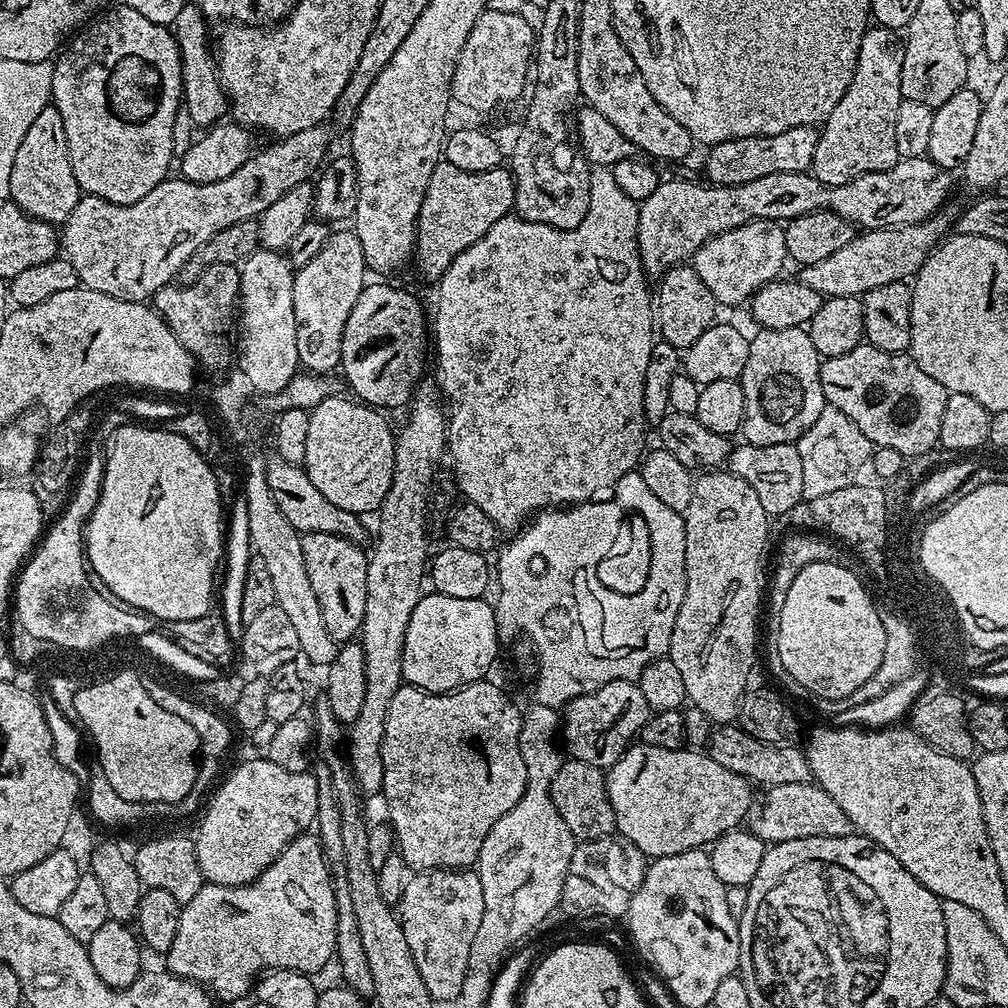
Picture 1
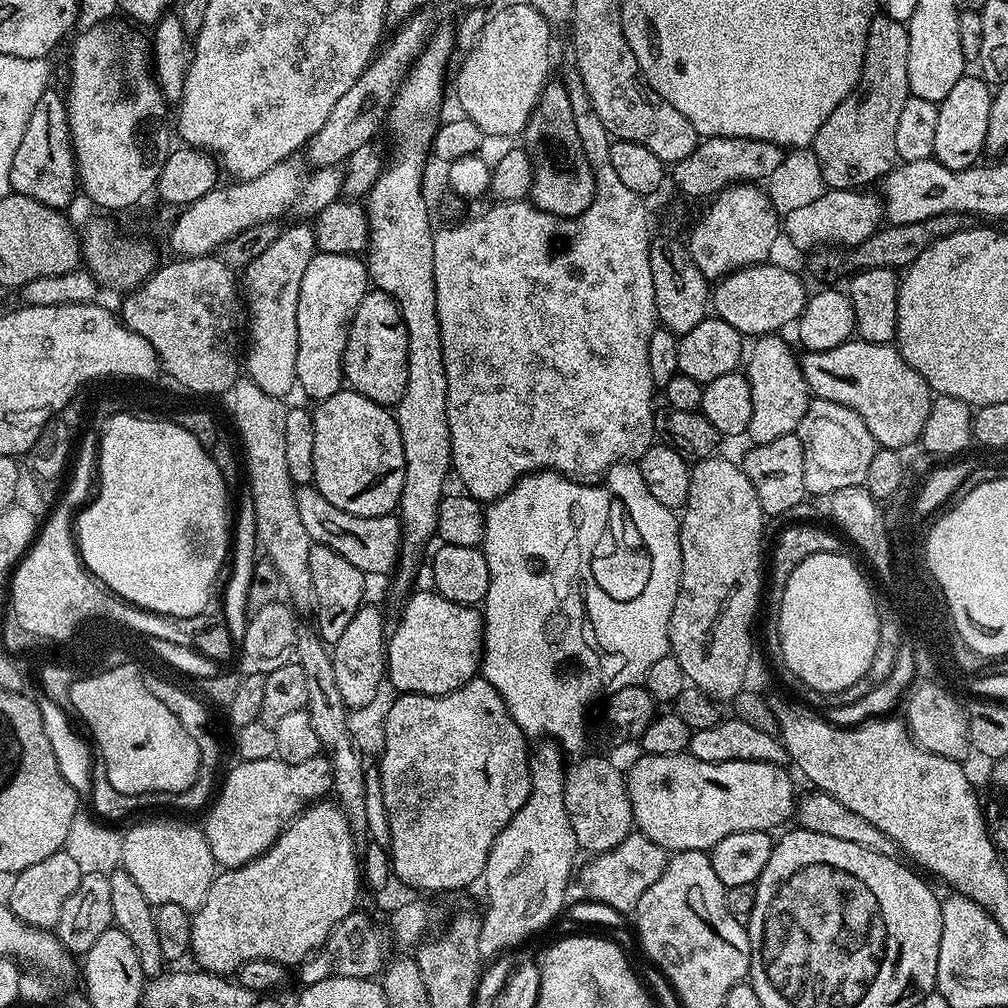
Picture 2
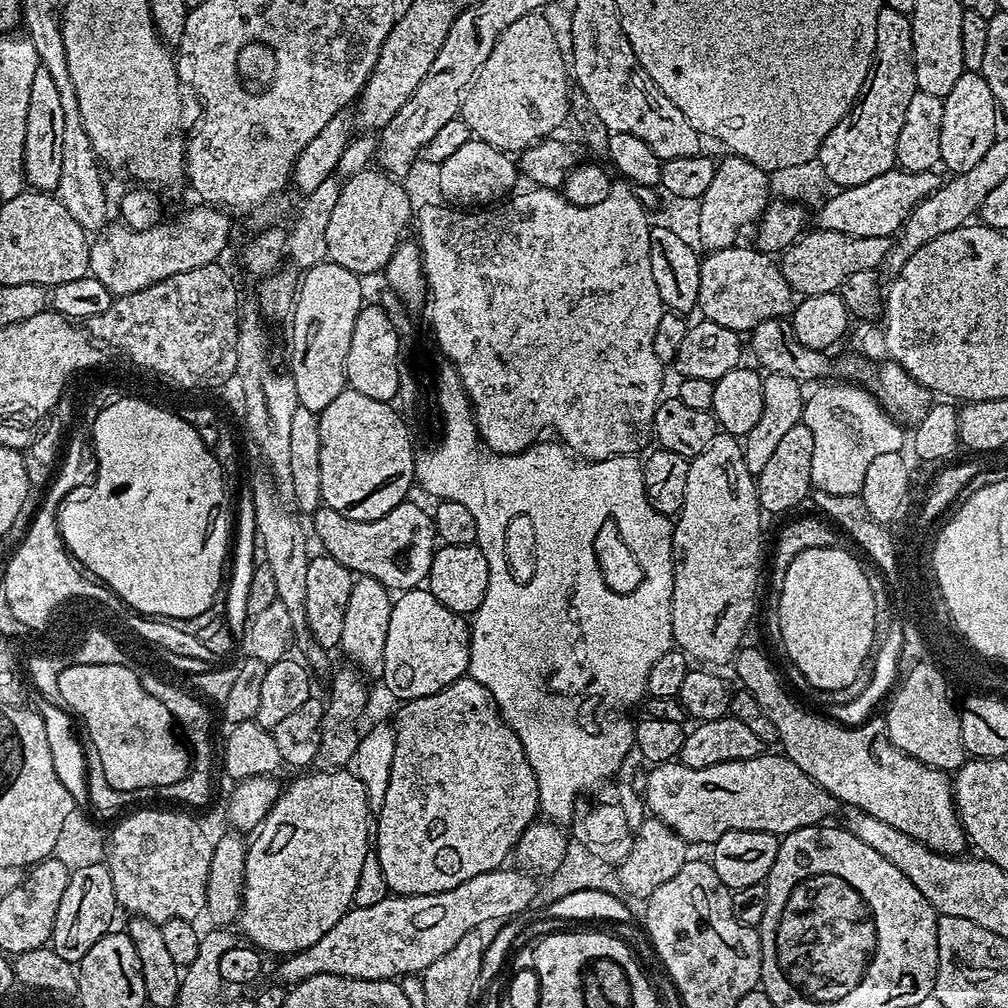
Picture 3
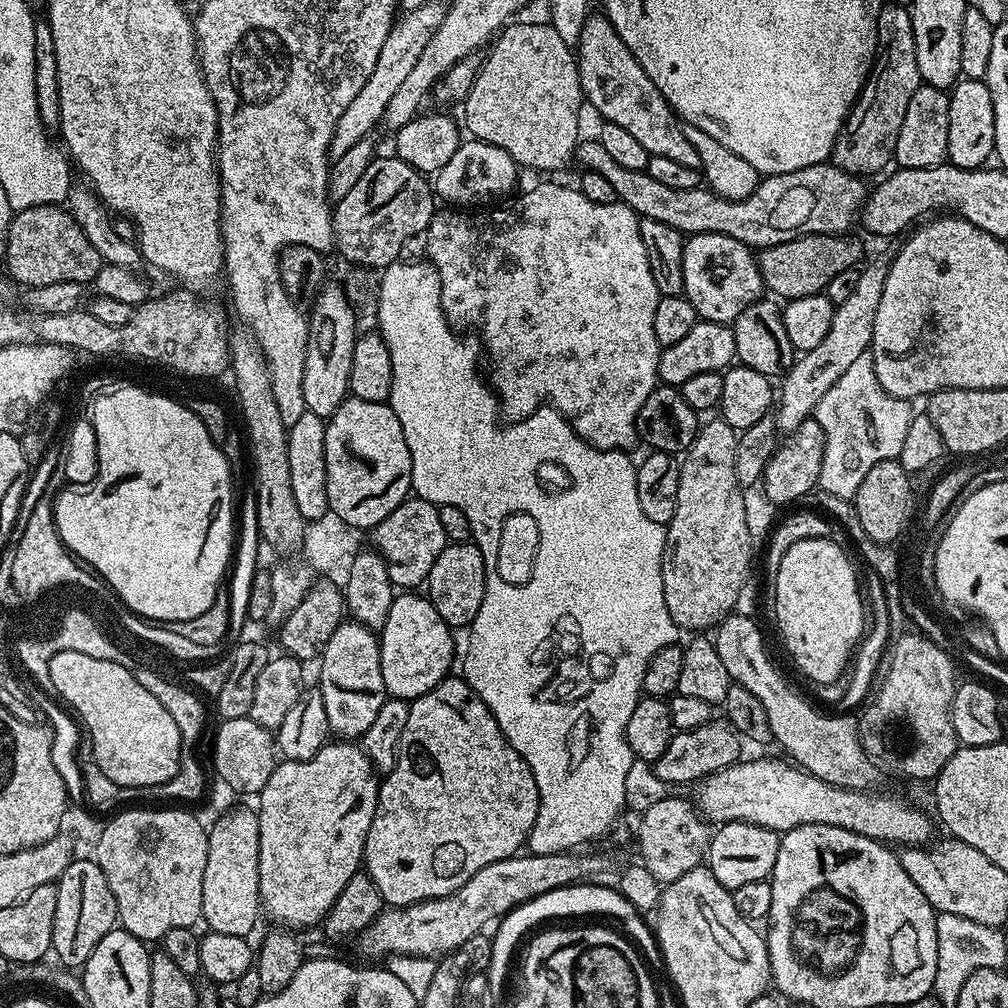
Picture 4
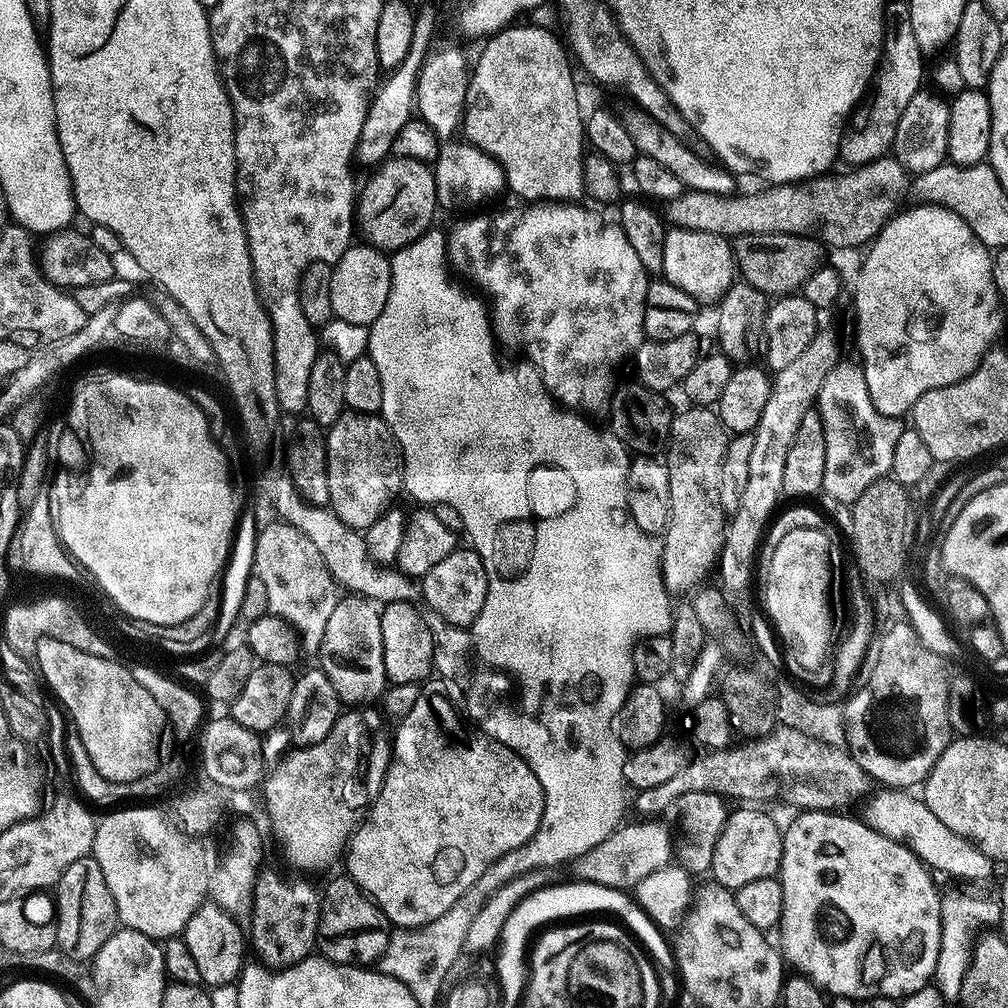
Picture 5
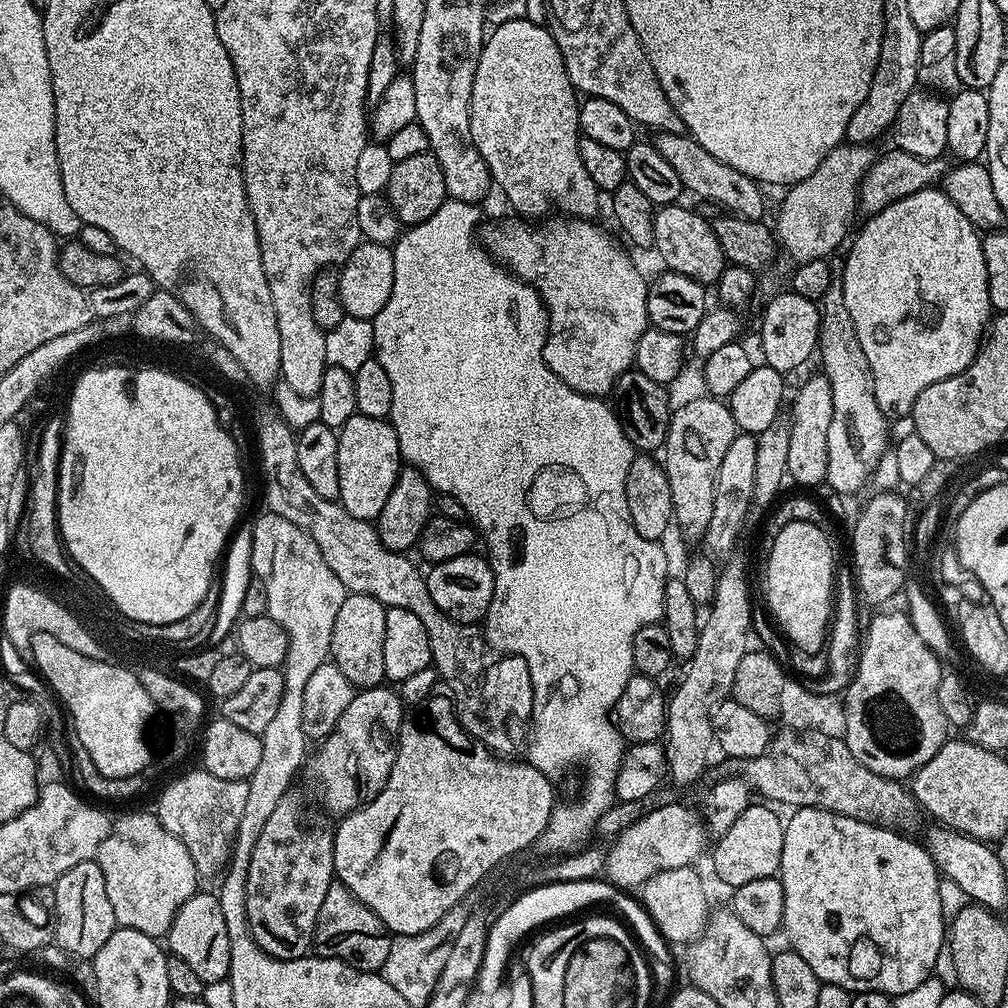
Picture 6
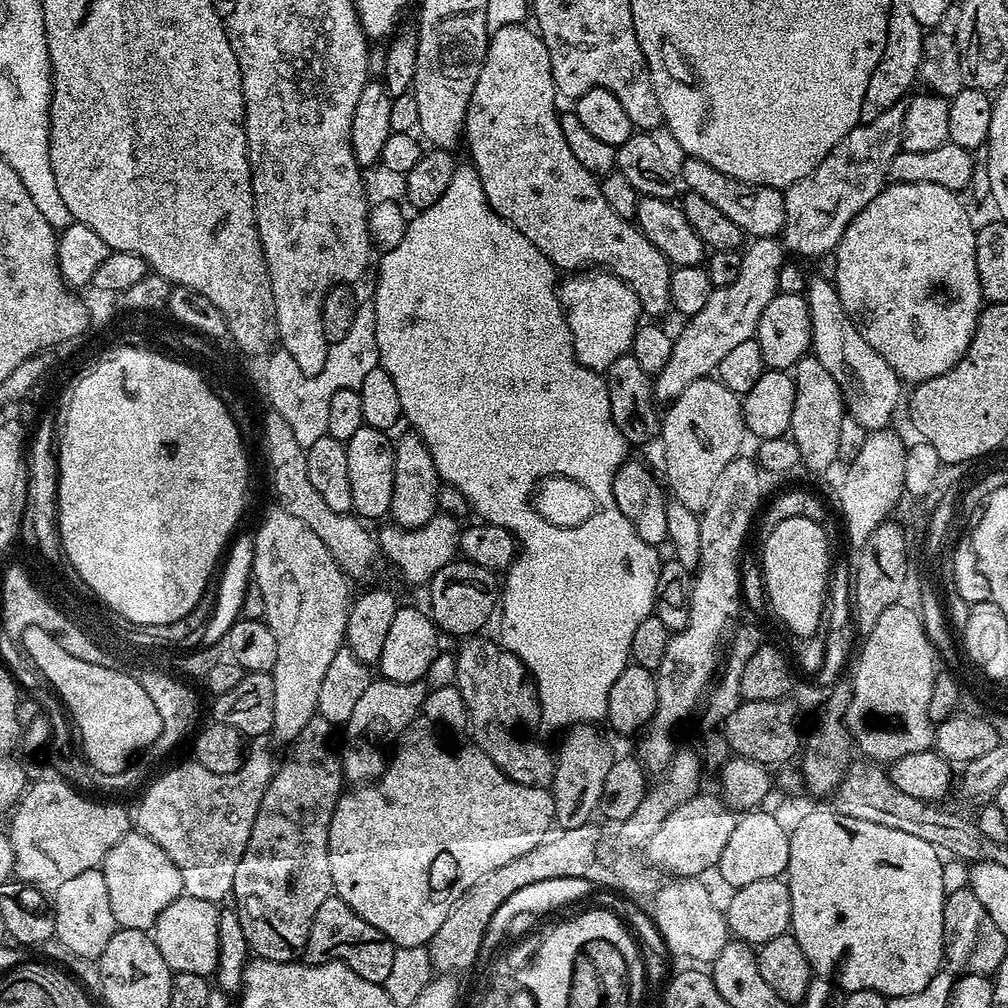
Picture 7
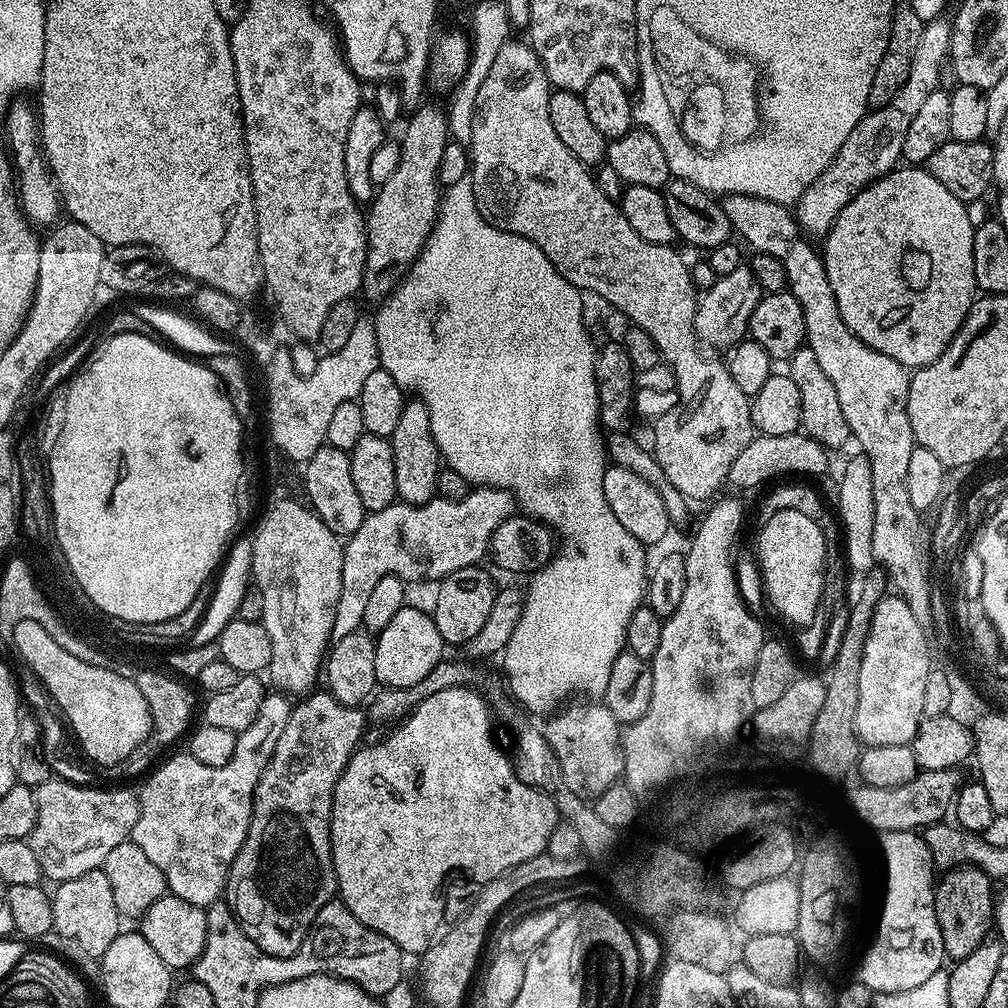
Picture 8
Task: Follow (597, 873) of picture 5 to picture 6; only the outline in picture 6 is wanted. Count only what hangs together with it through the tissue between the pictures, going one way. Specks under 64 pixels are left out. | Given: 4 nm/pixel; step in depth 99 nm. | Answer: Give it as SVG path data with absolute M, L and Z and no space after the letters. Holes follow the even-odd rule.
M664 804L641 815L611 841L604 858L603 875L621 890L636 890L660 871L695 865L704 848L706 825L701 813L684 804ZM634 888L634 889L632 889Z

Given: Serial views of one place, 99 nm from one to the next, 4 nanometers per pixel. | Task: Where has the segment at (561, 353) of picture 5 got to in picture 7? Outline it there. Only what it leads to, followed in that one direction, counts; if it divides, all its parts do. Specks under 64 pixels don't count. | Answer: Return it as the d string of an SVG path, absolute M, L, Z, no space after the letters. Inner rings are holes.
M580 270L569 275L567 279L565 284L563 281L559 285L558 295L572 335L572 355L582 366L603 373L618 357L625 355L631 349L632 339L642 320L640 299L637 298L636 291L629 284L624 280L619 280L613 272L607 270Z

